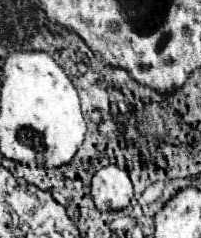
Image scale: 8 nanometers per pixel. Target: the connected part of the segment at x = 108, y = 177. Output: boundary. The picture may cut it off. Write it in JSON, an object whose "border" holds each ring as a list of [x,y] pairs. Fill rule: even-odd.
{"border":[[[107,165],[93,175],[91,197],[99,211],[117,211],[129,205],[133,185],[129,175],[117,165]]]}

